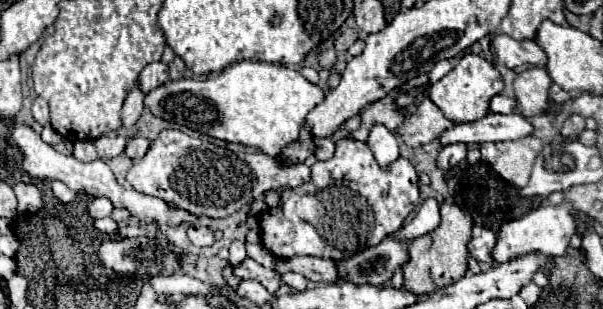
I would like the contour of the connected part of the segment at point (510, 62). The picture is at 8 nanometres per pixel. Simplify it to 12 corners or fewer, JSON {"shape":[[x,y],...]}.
{"shape":[[493,36],[491,52],[507,68],[545,66],[533,40]]}

